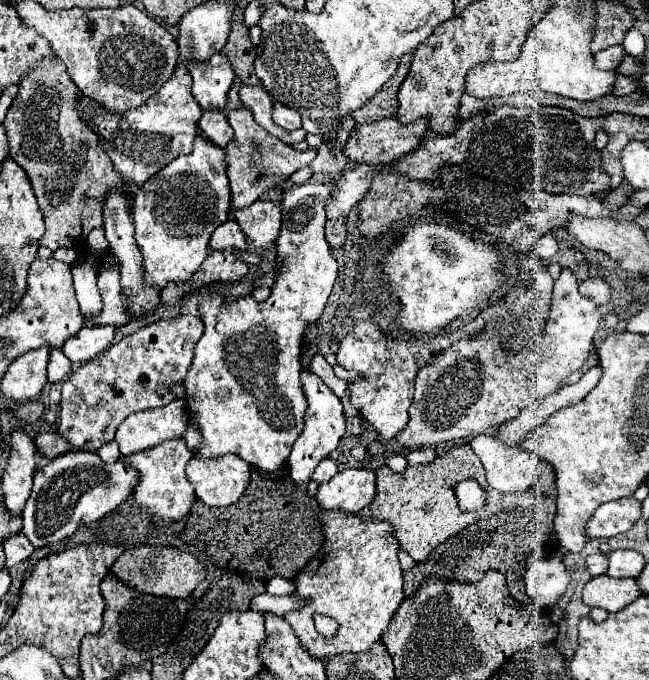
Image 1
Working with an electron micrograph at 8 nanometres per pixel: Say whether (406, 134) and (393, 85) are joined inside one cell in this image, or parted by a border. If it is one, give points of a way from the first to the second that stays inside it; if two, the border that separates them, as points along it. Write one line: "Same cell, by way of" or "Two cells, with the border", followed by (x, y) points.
Two cells, with the border (355, 130), (358, 127), (361, 127), (362, 125), (375, 123), (376, 121), (380, 121), (380, 119), (387, 119), (394, 116)

